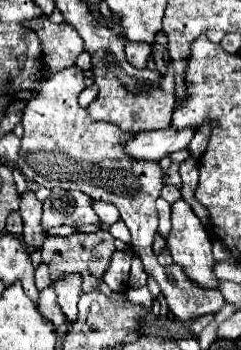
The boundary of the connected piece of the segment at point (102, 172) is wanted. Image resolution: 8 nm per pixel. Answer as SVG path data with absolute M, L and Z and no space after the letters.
M71 65L69 69L63 69L61 73L55 73L51 79L41 83L41 89L37 93L37 97L33 97L25 111L23 111L23 143L21 143L21 151L19 151L19 159L17 159L17 167L19 171L33 181L35 185L53 189L53 187L61 187L61 189L77 189L93 199L101 199L107 203L113 203L125 225L129 227L131 235L133 235L133 253L139 255L139 259L143 261L143 271L153 277L159 283L159 289L167 301L169 311L181 319L181 321L193 321L205 313L217 313L223 305L225 299L221 295L221 291L213 293L213 289L197 289L197 285L193 285L193 281L185 279L185 273L181 273L181 269L177 269L177 265L171 267L163 267L159 265L155 253L153 253L153 241L155 241L155 233L157 233L157 207L155 201L161 195L161 165L159 161L137 161L133 157L129 157L125 153L125 143L133 139L133 131L123 131L121 127L113 125L113 123L105 123L105 121L97 121L93 117L89 117L89 113L77 103L77 97L81 93L81 89L85 87L85 75L77 65Z

